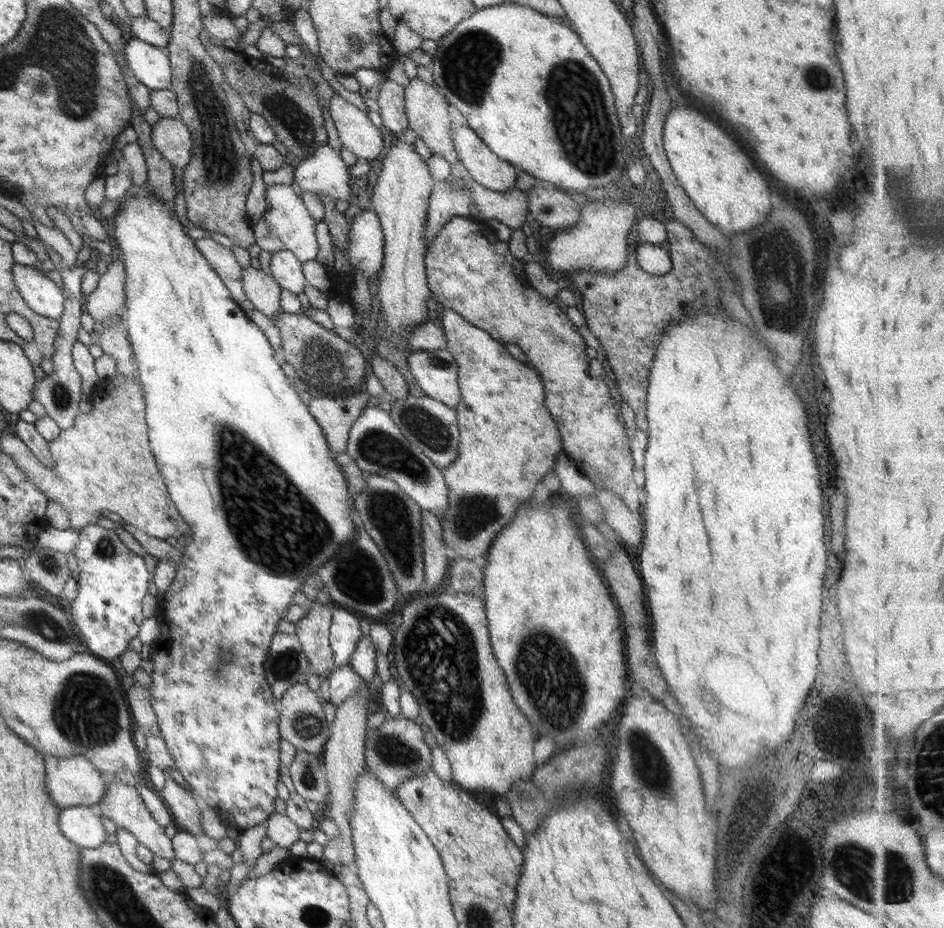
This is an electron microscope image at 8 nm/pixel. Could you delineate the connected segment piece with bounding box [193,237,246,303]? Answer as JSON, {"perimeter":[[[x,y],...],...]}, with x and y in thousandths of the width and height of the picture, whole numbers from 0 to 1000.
{"perimeter":[[[224,256],[204,259],[209,272],[230,294],[230,298],[240,310],[245,322],[250,327],[257,325],[261,320],[255,308],[256,288],[249,281],[245,269],[230,263]]]}

